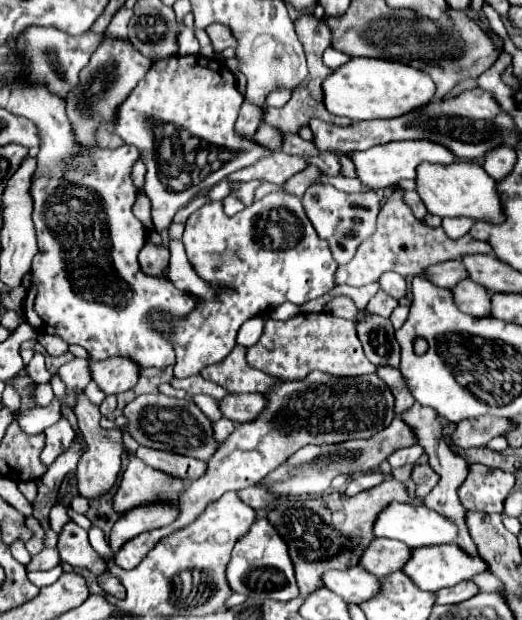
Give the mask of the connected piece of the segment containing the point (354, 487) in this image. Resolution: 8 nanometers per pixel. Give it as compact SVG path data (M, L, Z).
M369 472L369 474L353 476L353 480L349 482L345 494L347 494L347 496L353 496L353 494L363 492L363 490L369 490L369 488L373 488L373 486L377 486L377 484L381 484L381 482L383 482L381 472Z

